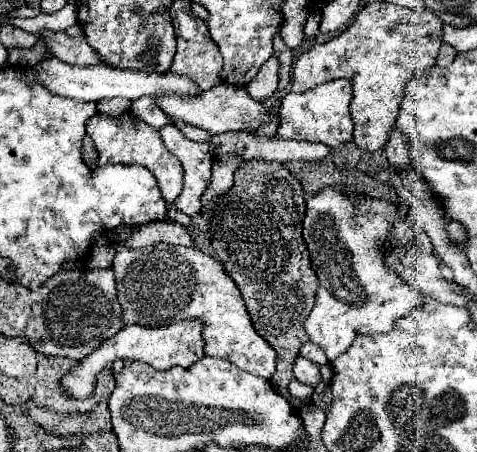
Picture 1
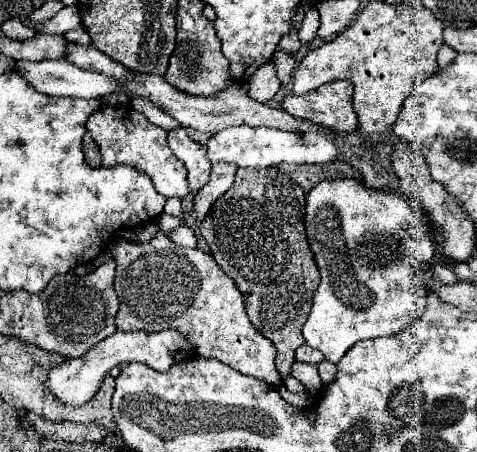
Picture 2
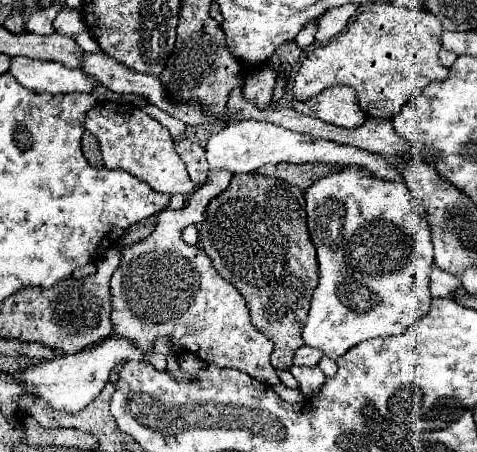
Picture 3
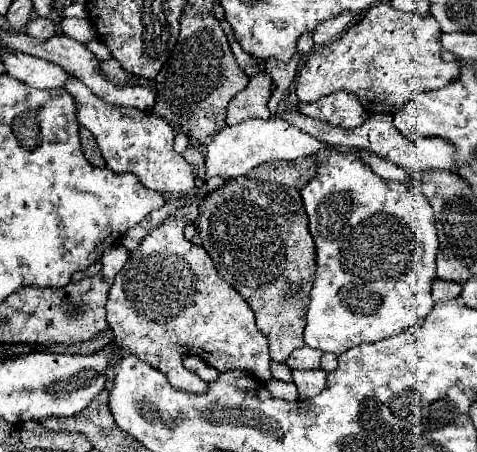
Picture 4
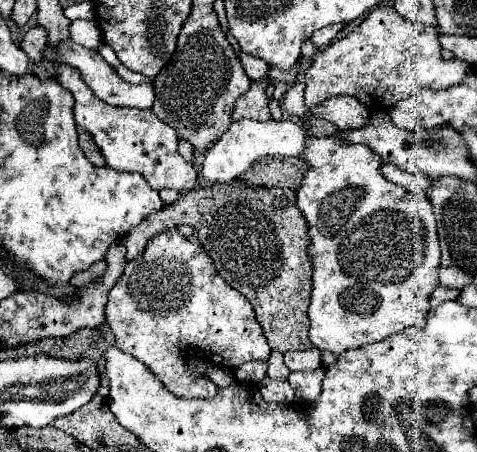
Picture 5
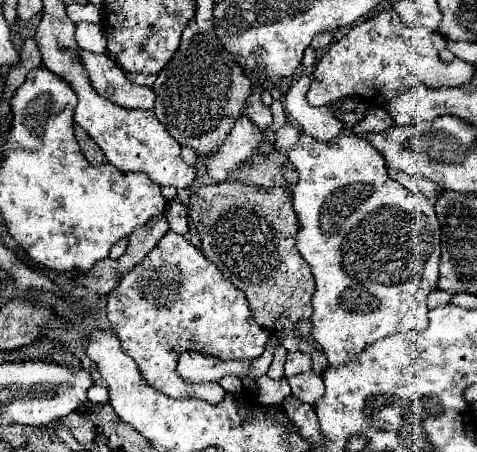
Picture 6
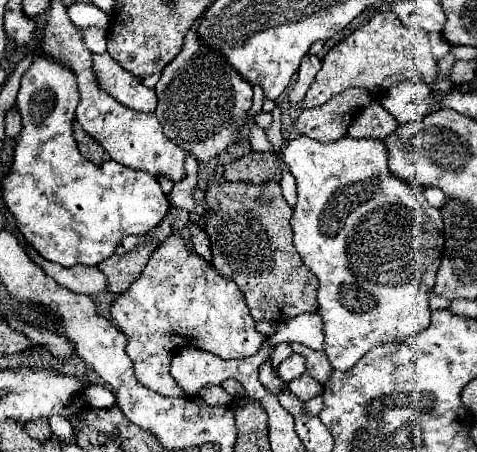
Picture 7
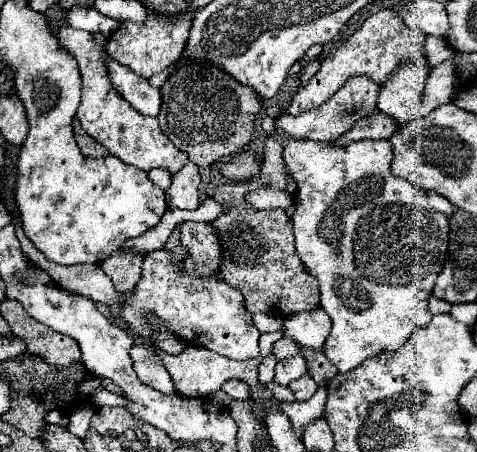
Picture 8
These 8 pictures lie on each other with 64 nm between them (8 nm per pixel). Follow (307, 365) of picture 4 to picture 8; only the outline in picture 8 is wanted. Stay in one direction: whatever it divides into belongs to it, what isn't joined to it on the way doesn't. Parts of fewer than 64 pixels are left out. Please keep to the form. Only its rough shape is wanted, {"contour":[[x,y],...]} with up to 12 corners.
{"contour":[[304,356],[278,362],[274,382],[288,386],[304,376]]}

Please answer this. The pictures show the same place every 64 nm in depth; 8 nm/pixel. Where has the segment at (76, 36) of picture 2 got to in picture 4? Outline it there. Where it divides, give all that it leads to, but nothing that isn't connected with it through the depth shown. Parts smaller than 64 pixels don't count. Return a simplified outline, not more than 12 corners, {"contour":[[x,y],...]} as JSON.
{"contour":[[99,40],[86,47],[101,60],[111,58],[108,47]]}

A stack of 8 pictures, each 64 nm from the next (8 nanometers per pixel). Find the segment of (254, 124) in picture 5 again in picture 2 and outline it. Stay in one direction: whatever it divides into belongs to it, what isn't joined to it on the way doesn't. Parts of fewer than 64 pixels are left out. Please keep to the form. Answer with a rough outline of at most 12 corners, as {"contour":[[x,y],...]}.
{"contour":[[232,126],[208,144],[210,164],[328,164],[334,140]]}

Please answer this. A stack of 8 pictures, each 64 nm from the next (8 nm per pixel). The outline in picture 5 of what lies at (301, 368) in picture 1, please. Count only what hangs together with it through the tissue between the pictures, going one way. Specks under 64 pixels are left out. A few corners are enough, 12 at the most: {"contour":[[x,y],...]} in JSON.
{"contour":[[324,368],[296,372],[288,382],[296,404],[310,404],[322,392]]}

